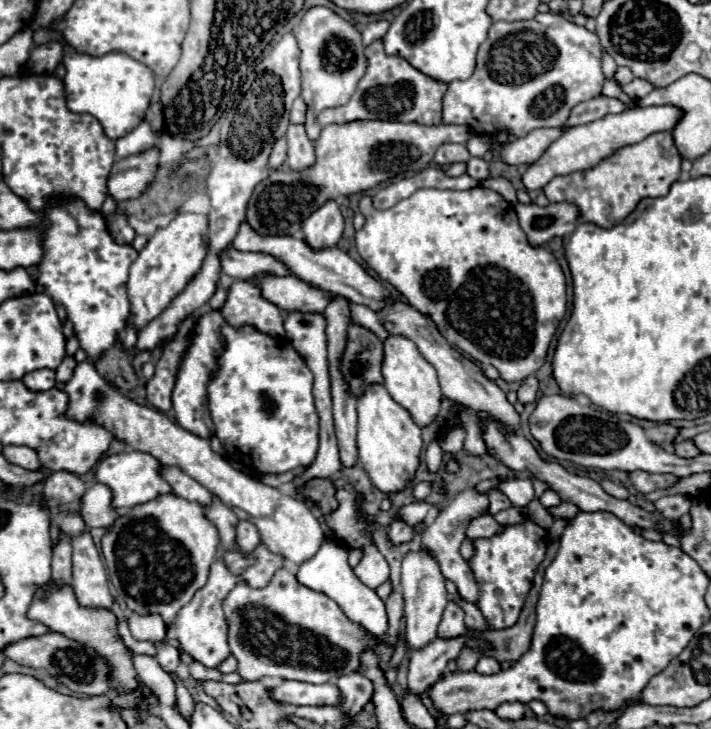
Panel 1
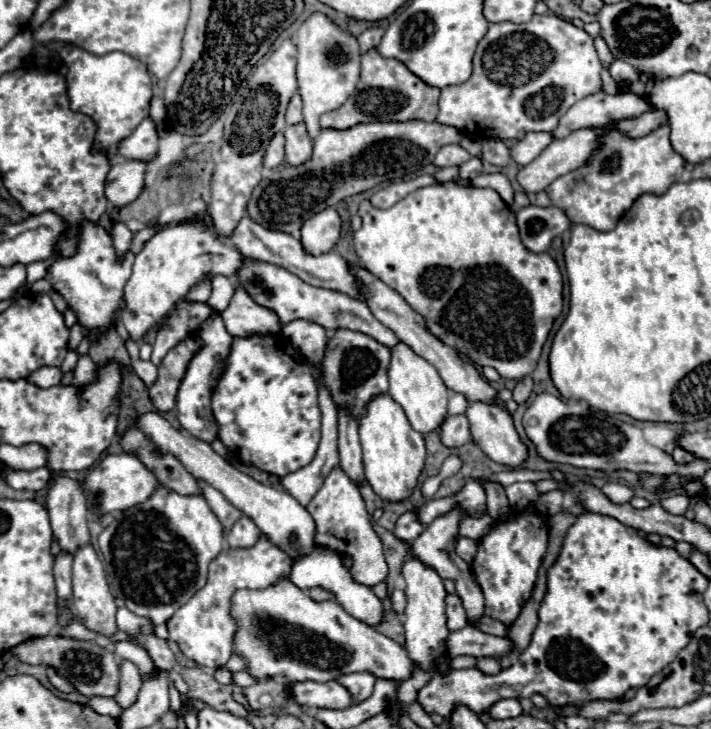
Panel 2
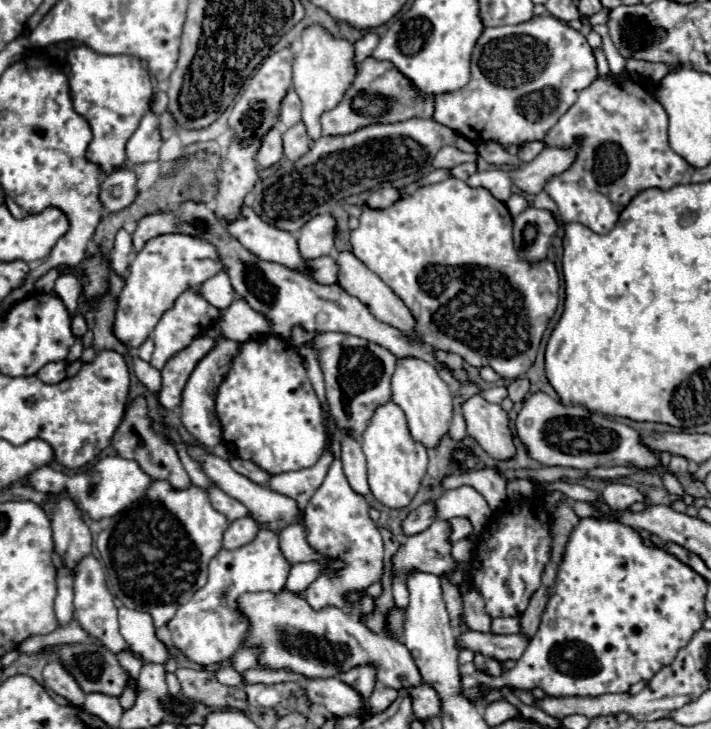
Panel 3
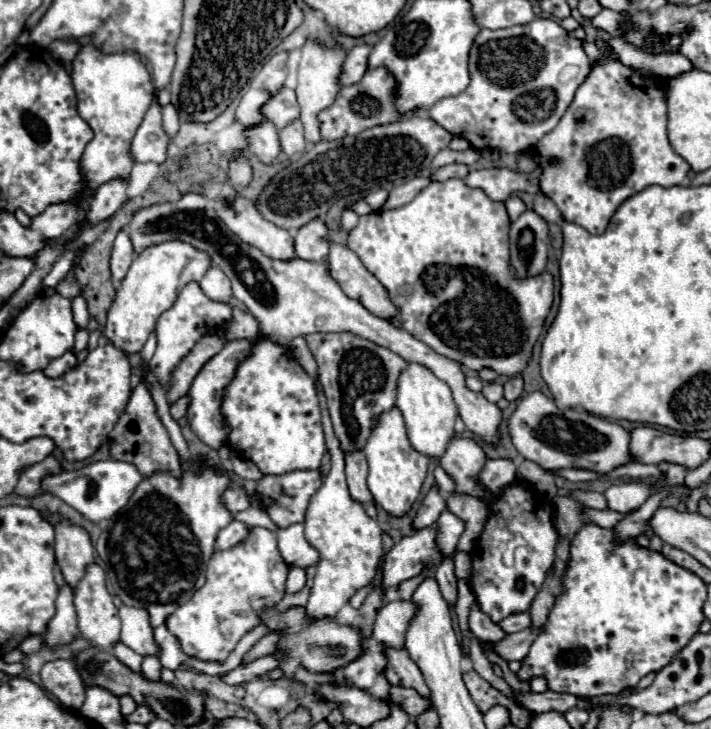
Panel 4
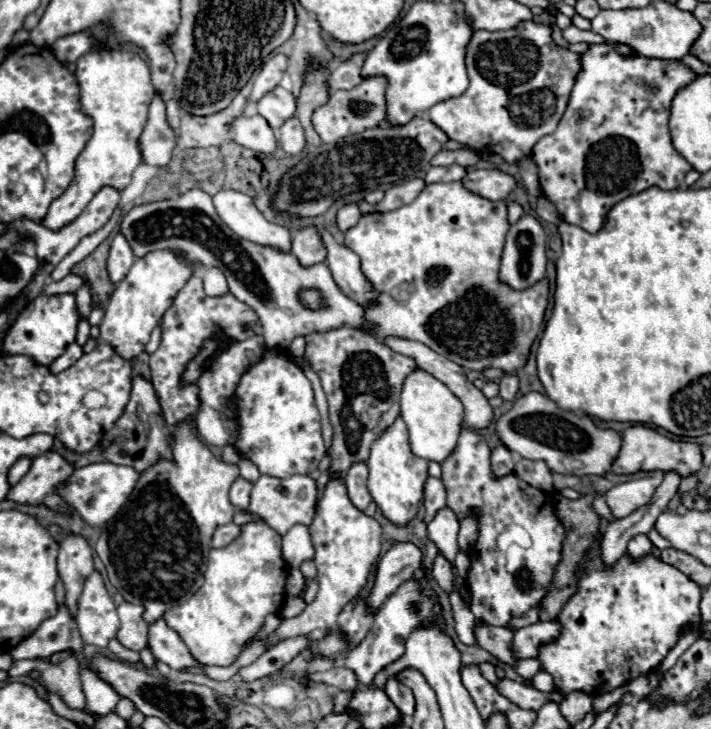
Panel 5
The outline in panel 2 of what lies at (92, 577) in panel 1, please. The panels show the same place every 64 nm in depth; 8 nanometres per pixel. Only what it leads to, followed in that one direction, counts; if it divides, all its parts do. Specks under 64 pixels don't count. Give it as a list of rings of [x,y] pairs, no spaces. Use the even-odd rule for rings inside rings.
[[[84,544],[74,552],[72,612],[76,612],[76,616],[84,616],[84,620],[88,620],[88,628],[92,628],[98,634],[112,636],[118,630],[116,618],[114,618],[114,614],[116,614],[114,596],[110,594],[110,588],[108,588],[108,582],[106,582],[106,574],[104,574],[104,566],[98,560],[98,554],[92,548],[92,544]]]

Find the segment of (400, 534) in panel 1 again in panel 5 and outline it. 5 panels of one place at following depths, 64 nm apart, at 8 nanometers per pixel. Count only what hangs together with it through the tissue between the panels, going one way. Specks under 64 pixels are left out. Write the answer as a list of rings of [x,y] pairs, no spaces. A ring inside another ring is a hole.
[[[428,478],[424,486],[424,522],[430,522],[438,510],[446,508],[446,490],[438,478]]]

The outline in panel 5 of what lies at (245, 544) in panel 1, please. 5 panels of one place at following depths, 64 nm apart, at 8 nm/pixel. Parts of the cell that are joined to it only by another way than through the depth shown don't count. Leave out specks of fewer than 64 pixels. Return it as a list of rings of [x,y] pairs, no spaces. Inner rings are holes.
[[[234,522],[216,528],[214,538],[212,538],[212,548],[224,548],[224,546],[228,546],[234,538],[238,538],[238,534],[240,534],[240,526],[236,526]]]

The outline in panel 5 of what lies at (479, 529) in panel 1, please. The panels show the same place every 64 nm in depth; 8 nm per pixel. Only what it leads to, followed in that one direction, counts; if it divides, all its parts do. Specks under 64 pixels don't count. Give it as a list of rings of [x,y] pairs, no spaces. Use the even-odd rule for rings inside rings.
[[[442,508],[436,514],[436,518],[428,522],[428,538],[436,544],[438,552],[452,562],[458,554],[458,542],[456,542],[458,530],[460,530],[460,520],[450,508]]]

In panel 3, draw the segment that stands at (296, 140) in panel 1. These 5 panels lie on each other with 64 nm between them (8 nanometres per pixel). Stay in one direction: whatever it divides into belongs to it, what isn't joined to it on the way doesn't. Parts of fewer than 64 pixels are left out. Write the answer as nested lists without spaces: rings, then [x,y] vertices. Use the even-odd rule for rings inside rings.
[[[302,122],[296,124],[296,126],[292,126],[292,128],[288,128],[282,134],[282,138],[284,138],[284,154],[292,162],[296,162],[298,158],[302,158],[310,150],[310,138],[308,138],[306,128],[304,128]]]

